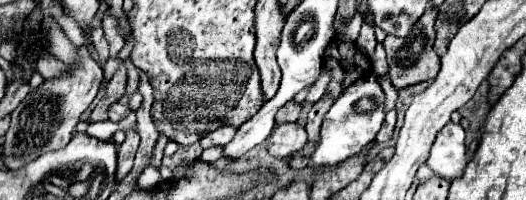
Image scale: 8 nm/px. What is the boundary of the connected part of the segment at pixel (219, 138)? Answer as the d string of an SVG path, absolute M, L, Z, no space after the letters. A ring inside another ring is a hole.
M226 125L226 127L216 129L214 133L208 133L206 137L202 137L200 143L202 143L204 149L212 147L212 145L226 145L226 143L230 143L234 139L234 133L236 133L236 129L230 129L230 125Z

